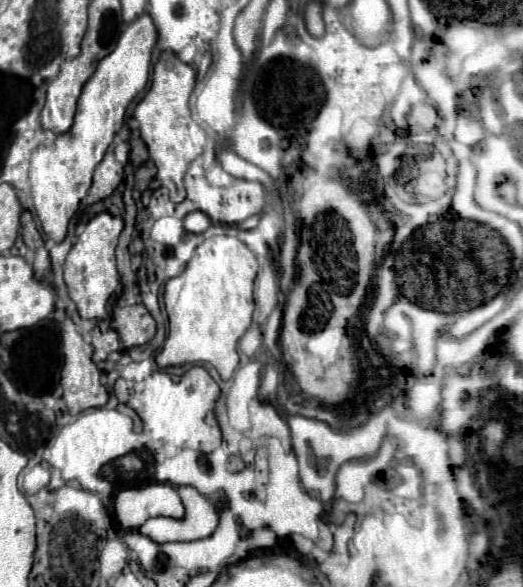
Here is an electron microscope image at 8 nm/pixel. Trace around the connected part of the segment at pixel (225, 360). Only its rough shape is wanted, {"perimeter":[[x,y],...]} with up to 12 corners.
{"perimeter":[[205,239],[165,283],[159,367],[227,381],[253,315],[253,251]]}

